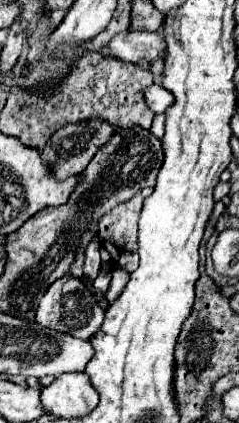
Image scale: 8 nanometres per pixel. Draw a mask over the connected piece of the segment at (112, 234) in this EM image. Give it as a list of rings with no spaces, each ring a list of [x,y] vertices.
[[[143,189],[137,197],[121,203],[109,215],[101,219],[99,237],[103,247],[109,251],[115,265],[123,265],[133,271],[139,263],[137,255],[137,221],[141,215],[143,201],[153,193],[153,189]]]

